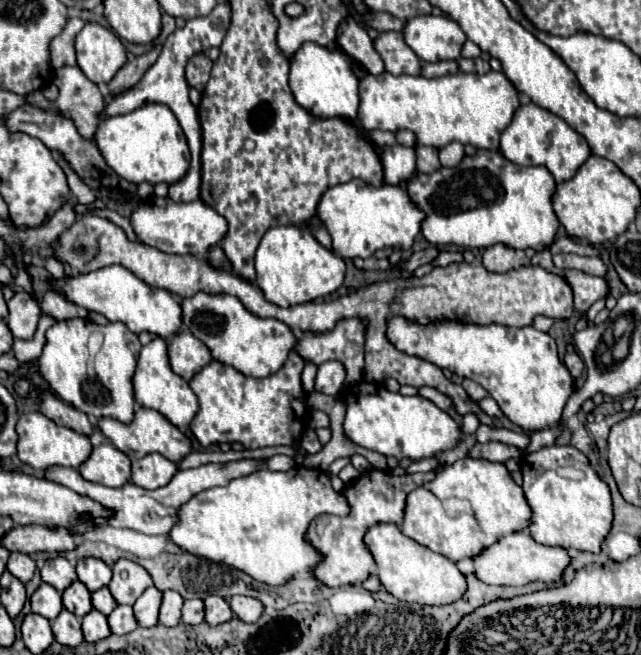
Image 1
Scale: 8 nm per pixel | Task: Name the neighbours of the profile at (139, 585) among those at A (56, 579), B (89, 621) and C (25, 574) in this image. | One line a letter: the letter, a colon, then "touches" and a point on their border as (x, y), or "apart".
A: apart
B: apart
C: apart

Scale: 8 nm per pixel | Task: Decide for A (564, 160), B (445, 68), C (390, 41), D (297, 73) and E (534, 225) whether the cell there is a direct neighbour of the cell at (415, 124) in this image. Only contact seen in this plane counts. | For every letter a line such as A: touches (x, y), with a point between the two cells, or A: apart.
A: touches (508, 125)
B: touches (439, 76)
C: touches (402, 73)
D: touches (358, 100)
E: touches (487, 149)

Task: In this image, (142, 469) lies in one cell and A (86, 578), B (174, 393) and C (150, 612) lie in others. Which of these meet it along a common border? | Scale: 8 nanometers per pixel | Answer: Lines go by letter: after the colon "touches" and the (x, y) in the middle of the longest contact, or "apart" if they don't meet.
A: apart
B: apart
C: apart

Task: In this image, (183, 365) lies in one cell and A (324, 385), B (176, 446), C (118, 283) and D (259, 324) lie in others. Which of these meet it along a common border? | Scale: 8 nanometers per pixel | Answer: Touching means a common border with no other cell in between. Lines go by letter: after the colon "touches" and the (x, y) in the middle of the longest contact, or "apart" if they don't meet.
A: apart
B: apart
C: touches (174, 335)
D: touches (201, 341)

